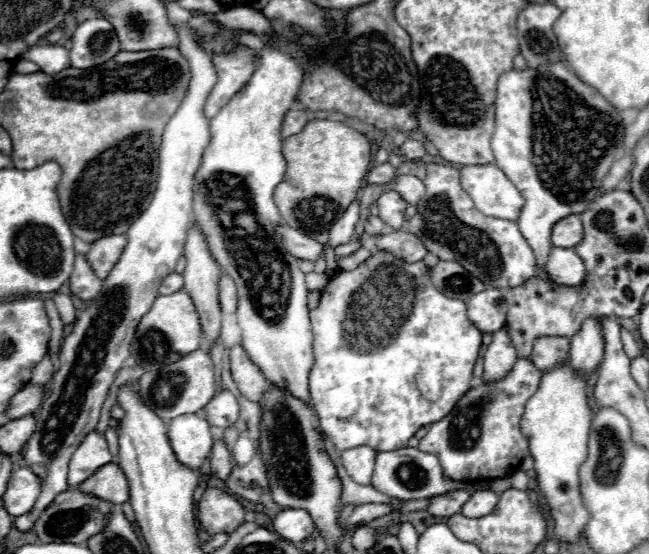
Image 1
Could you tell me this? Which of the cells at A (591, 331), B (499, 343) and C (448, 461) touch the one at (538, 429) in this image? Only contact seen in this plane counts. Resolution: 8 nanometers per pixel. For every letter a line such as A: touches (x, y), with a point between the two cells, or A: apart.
A: touches (576, 371)
B: apart
C: touches (523, 414)

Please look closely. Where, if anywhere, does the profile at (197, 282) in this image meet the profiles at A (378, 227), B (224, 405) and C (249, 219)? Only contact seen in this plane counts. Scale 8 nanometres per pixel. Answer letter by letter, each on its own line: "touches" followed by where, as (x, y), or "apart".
A: apart
B: apart
C: touches (208, 248)

